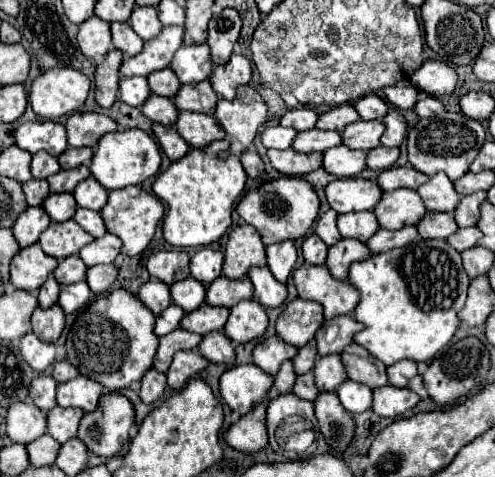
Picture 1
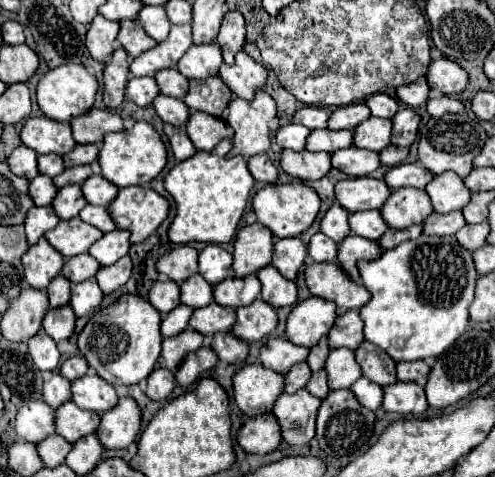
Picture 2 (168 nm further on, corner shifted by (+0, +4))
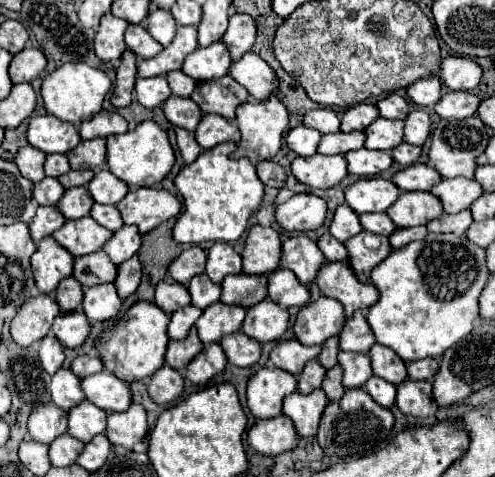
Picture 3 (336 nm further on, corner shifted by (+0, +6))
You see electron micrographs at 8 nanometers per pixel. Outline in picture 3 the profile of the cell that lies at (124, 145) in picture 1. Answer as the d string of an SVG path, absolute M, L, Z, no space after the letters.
M146 120L146 122L138 124L130 132L108 138L108 166L110 166L110 172L116 174L120 180L124 180L130 188L160 184L168 176L168 172L172 170L174 162L176 162L176 156L174 156L174 150L170 146L168 134L152 120Z

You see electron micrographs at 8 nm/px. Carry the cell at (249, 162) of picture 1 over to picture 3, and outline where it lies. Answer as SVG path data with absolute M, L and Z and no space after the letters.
M264 160L262 164L256 166L256 170L258 170L258 178L266 186L282 188L286 184L286 172L284 172L284 168L278 162L274 162L274 160Z

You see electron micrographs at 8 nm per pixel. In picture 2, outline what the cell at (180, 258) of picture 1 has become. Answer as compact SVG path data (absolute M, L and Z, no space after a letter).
M178 246L160 256L156 262L156 270L160 274L166 274L170 280L178 284L196 274L198 272L196 266L198 266L198 252L192 246Z

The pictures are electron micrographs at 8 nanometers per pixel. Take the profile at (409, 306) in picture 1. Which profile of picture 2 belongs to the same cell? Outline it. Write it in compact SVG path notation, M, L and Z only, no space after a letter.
M422 234L416 240L408 240L392 250L382 252L382 256L372 262L360 260L358 270L366 290L372 294L370 302L360 308L360 316L364 320L364 338L386 350L394 362L440 356L466 330L468 306L474 300L474 284L478 272L474 268L470 252L464 250L454 236Z

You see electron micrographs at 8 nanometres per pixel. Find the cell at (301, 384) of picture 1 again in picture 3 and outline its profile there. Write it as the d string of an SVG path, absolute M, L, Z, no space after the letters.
M336 364L332 370L328 370L328 376L324 378L324 384L322 384L322 390L326 392L326 396L330 398L330 402L336 402L344 396L346 388L342 384L342 366Z

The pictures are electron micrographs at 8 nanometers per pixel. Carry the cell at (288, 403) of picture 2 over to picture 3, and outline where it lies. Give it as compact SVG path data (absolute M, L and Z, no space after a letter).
M316 390L312 394L294 392L284 400L284 414L292 418L296 432L300 436L316 436L318 422L328 404L324 390Z

